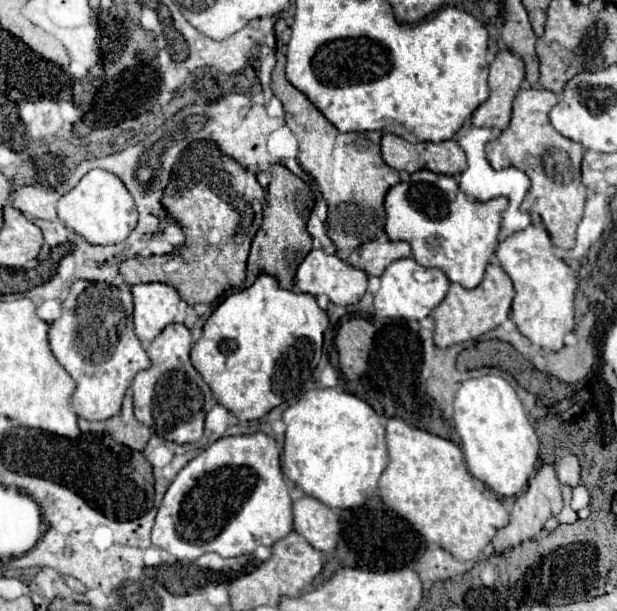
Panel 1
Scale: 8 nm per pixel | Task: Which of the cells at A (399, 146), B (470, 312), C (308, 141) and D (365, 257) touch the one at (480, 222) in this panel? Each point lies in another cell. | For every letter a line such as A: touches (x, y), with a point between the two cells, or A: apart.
A: touches (427, 169)
B: touches (476, 286)
C: touches (383, 205)
D: touches (402, 241)

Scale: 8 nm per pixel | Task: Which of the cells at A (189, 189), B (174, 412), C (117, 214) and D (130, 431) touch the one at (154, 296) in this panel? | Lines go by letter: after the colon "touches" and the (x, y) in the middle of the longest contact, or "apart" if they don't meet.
A: touches (159, 282)
B: touches (160, 332)
C: apart
D: apart

